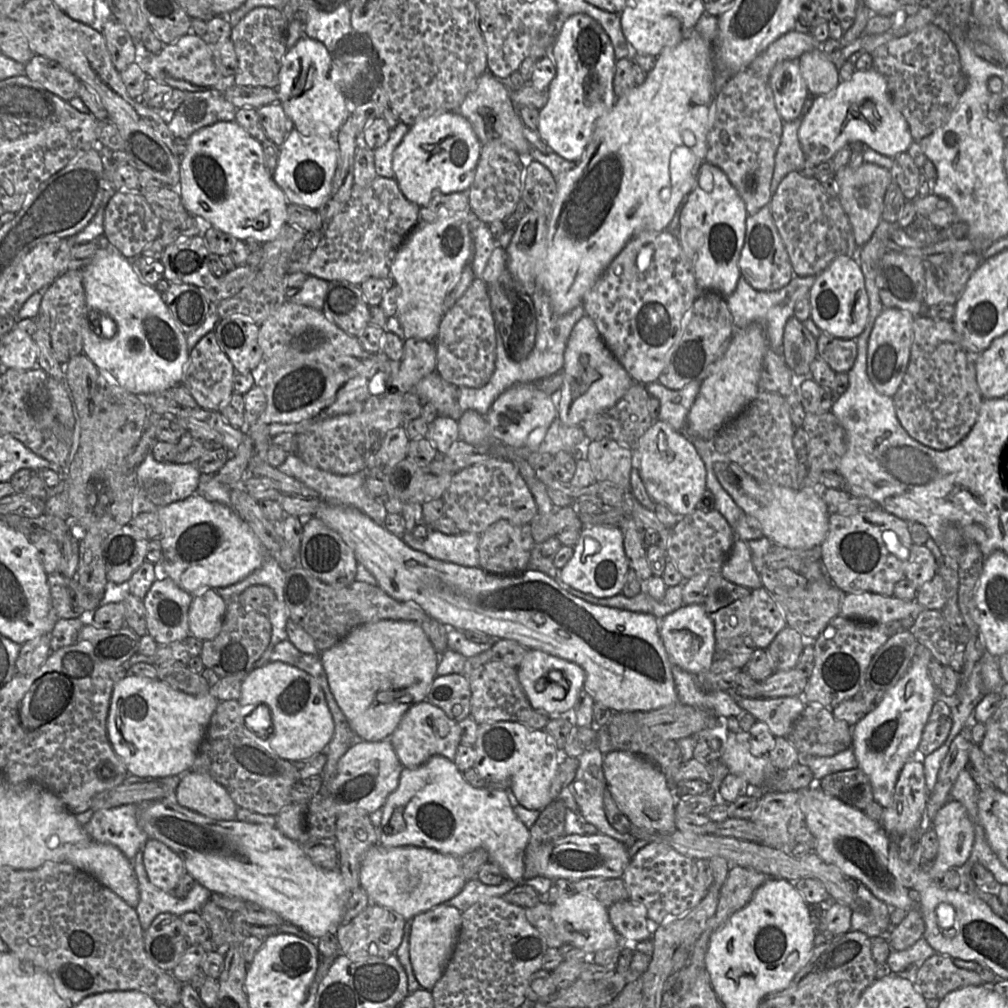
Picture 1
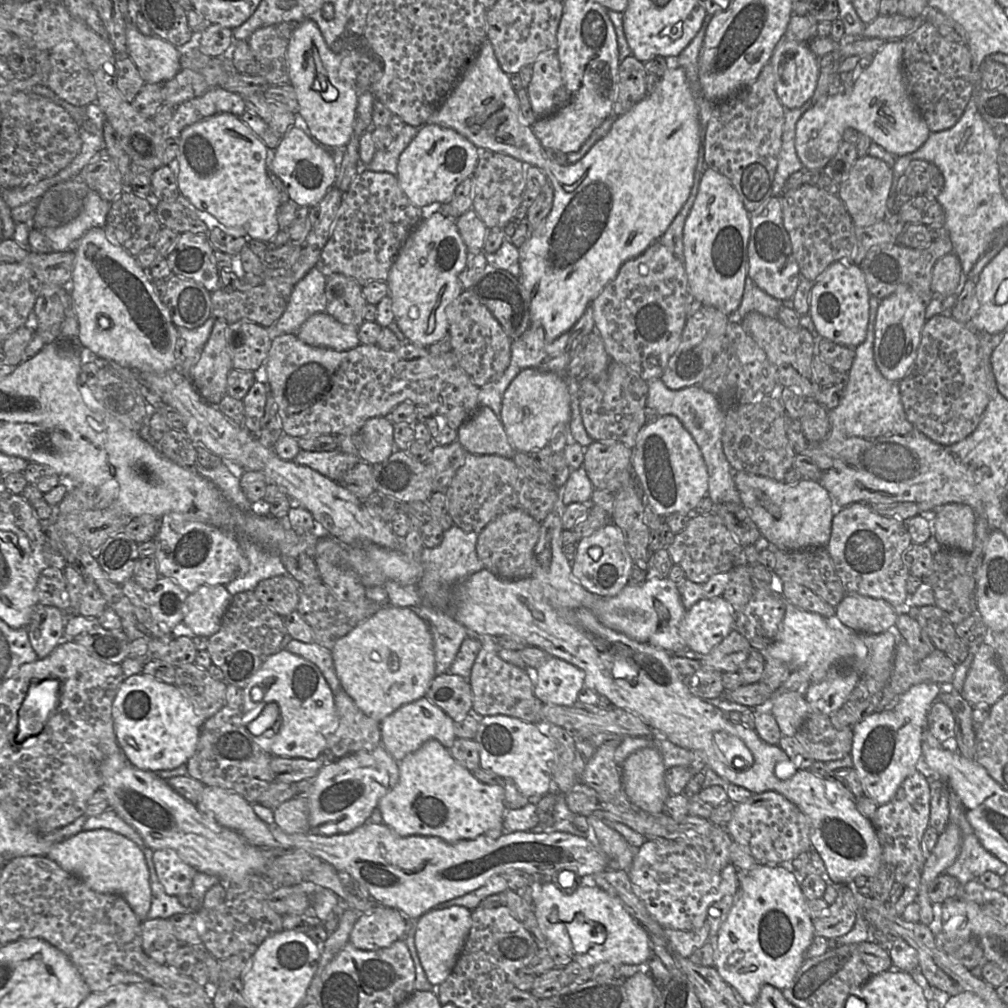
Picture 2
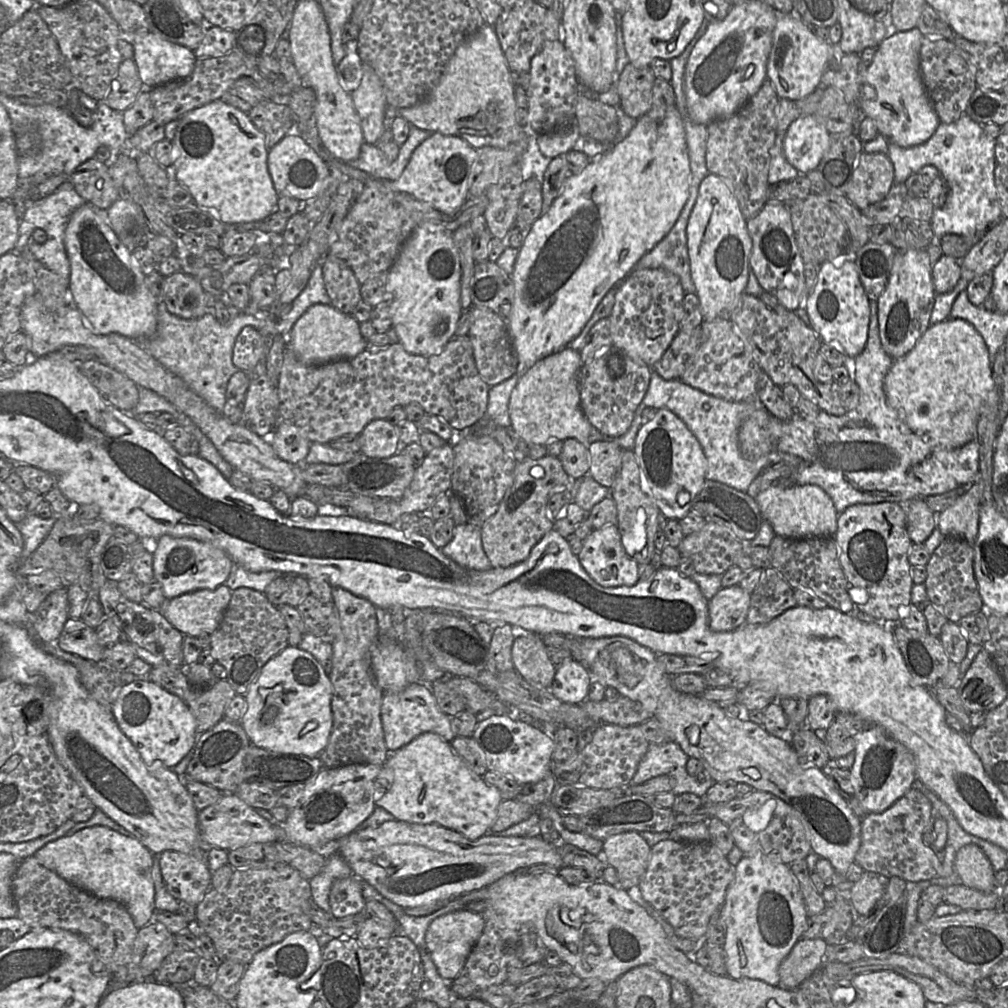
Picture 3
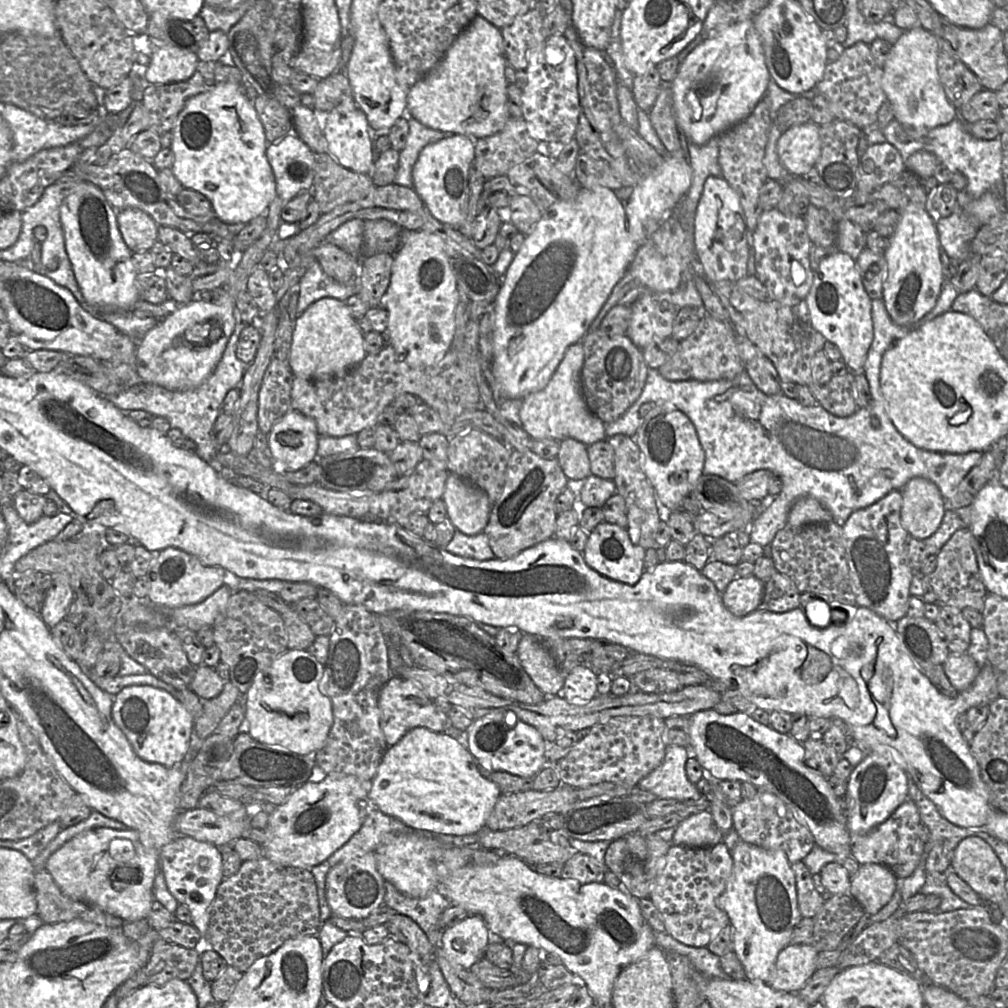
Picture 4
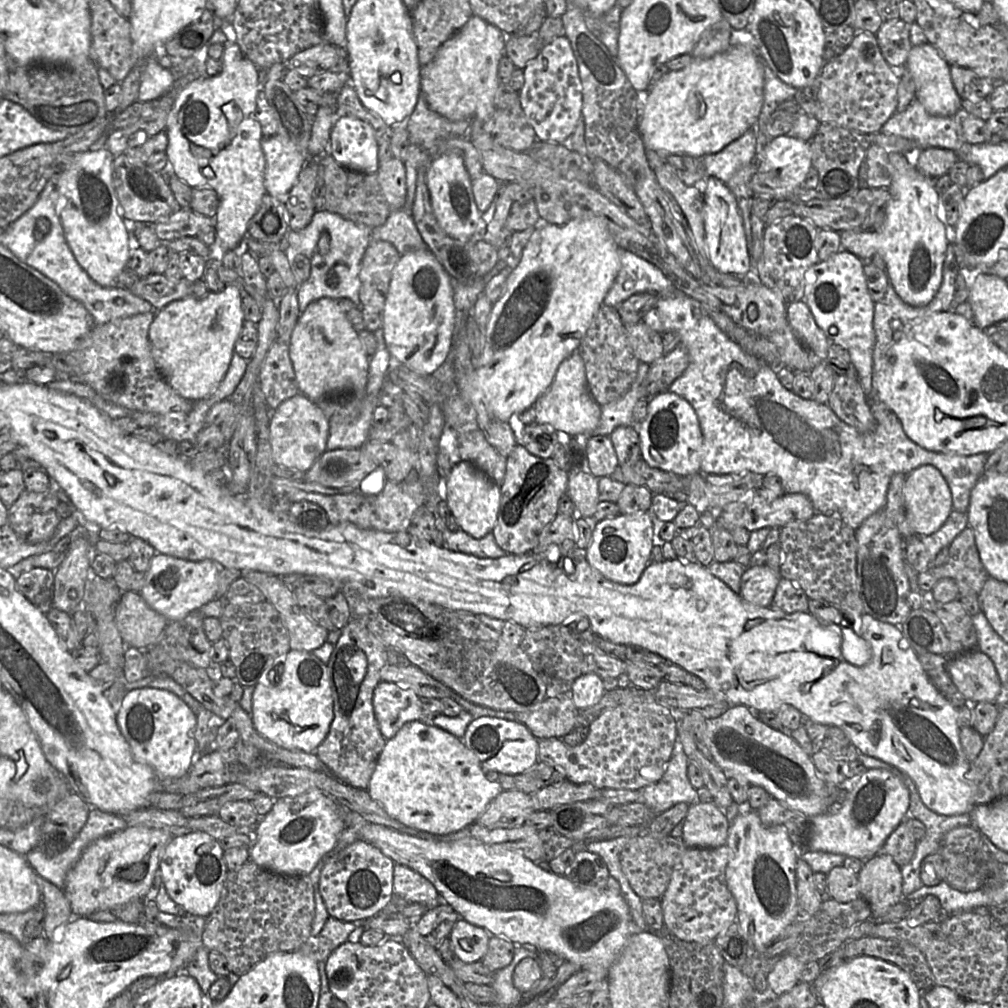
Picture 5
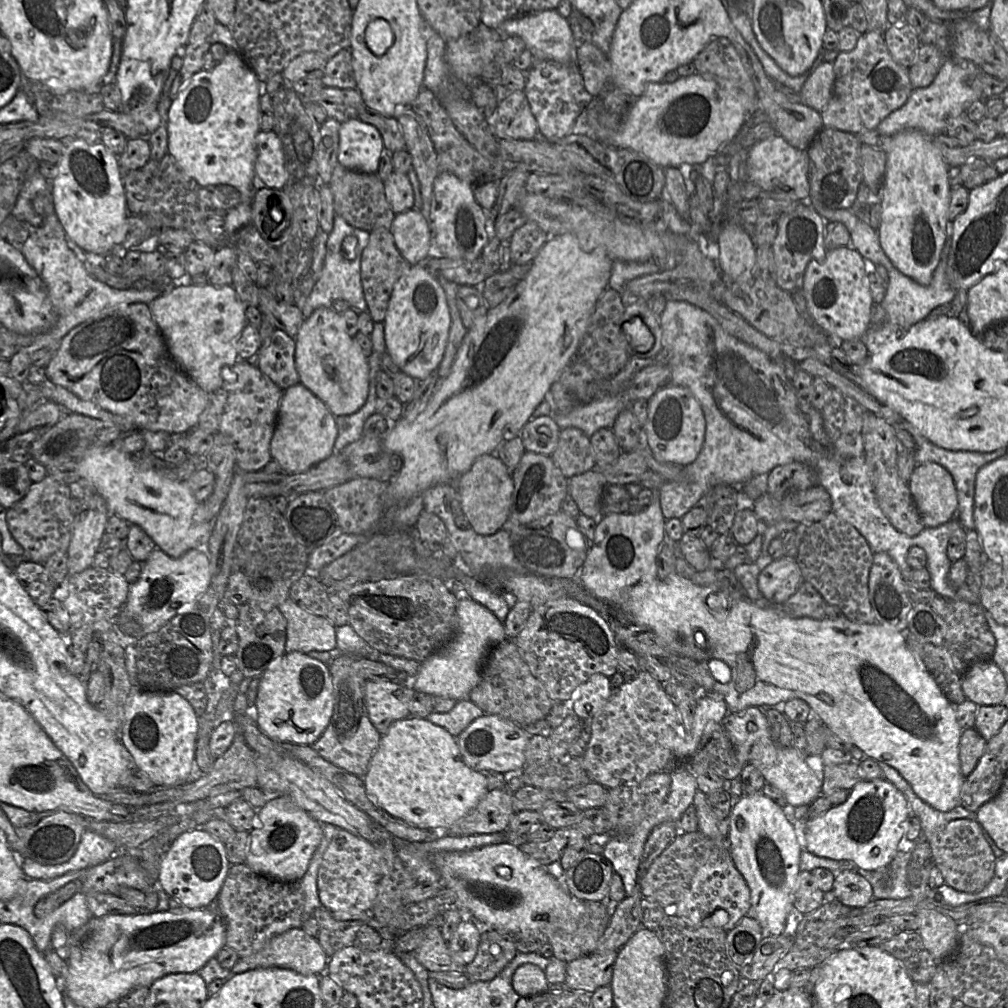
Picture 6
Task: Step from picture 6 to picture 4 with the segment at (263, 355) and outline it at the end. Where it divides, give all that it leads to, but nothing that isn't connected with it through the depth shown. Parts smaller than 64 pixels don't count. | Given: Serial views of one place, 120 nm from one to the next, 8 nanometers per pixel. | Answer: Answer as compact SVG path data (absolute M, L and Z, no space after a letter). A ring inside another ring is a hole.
M272 357L258 394L259 431L268 434L273 425L291 410L293 372L288 360Z

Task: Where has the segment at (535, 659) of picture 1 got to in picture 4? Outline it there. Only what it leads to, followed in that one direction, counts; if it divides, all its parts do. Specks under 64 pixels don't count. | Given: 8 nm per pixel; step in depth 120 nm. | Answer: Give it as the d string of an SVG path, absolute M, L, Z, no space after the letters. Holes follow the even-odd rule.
M579 664L565 674L564 685L557 694L569 703L586 703L597 695L597 674Z

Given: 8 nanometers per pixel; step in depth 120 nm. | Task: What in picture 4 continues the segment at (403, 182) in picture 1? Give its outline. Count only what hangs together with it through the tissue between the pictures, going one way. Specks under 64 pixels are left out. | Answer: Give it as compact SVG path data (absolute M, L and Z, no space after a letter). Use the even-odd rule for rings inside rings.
M453 134L426 145L412 169L413 189L438 221L459 228L465 221L469 202L469 172L475 159L475 140Z

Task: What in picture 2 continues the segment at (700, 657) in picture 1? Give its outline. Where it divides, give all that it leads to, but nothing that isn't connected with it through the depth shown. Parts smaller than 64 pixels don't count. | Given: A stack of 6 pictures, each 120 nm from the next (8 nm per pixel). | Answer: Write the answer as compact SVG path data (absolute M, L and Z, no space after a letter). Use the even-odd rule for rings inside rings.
M722 595L703 598L686 611L679 633L688 649L708 654L734 629L735 620L731 605Z

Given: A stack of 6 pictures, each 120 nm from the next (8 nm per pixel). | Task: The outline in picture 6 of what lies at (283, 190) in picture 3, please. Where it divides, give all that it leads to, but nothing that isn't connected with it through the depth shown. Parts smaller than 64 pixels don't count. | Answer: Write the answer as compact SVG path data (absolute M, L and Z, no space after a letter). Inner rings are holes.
M259 131L256 136L254 190L263 187L282 190L288 179L285 154L273 131Z

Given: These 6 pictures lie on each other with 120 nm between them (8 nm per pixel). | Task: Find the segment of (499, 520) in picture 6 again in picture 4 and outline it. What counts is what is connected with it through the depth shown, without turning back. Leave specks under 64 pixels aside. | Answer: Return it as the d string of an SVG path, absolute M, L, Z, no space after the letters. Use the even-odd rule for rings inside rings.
M449 473L442 499L447 517L457 530L466 535L483 532L492 509L492 503L483 490L459 475Z

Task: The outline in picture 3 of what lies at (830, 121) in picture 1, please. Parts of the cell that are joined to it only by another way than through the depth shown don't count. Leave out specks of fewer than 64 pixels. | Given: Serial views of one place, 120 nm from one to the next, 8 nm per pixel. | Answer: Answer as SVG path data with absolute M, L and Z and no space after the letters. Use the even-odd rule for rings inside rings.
M917 27L907 31L891 29L890 34L877 46L875 56L867 67L857 103L862 115L875 121L879 134L901 147L926 142L940 124L920 72L923 37ZM815 114L800 115L788 128L783 150L800 174L817 169L830 145L830 133Z

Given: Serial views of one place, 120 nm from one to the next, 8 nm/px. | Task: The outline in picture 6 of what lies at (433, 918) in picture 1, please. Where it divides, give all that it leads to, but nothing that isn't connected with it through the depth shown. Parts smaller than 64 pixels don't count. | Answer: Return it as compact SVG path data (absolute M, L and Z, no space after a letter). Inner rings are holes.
M462 920L449 942L451 955L457 962L469 964L476 956L482 929L475 925L475 920Z

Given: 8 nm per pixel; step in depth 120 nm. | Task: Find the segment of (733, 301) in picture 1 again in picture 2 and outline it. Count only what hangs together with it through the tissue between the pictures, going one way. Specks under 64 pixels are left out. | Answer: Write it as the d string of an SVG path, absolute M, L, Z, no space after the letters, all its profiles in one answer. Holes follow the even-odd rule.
M747 276L742 300L734 313L733 320L741 321L748 313L753 311L765 316L777 318L778 312L783 304L788 303L782 302L767 294Z

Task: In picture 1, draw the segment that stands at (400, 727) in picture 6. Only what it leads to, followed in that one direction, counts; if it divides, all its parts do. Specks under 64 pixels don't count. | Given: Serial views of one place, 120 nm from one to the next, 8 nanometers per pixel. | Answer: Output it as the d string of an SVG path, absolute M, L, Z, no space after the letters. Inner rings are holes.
M434 755L417 768L404 767L397 788L388 796L382 809L382 819L377 829L377 843L382 847L415 846L457 857L482 848L488 853L489 862L498 865L509 879L514 882L524 879L524 854L530 833L515 814L506 792L474 788L467 783L454 762L444 756Z

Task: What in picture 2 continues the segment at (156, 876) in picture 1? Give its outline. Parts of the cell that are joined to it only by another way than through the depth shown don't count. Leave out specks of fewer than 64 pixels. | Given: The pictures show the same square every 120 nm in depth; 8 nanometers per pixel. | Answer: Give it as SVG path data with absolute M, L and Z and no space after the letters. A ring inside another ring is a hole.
M169 848L155 850L153 863L158 879L168 895L190 893L197 871L184 862L175 850Z

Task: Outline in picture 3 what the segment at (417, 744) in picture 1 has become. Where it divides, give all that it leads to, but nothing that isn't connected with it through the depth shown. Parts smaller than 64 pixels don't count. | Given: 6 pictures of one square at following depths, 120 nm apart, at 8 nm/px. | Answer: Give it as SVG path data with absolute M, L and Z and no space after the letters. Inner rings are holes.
M423 682L413 683L400 692L384 692L381 721L385 745L390 753L399 750L425 732L436 733L448 742L455 737L450 717L439 709L430 686Z

